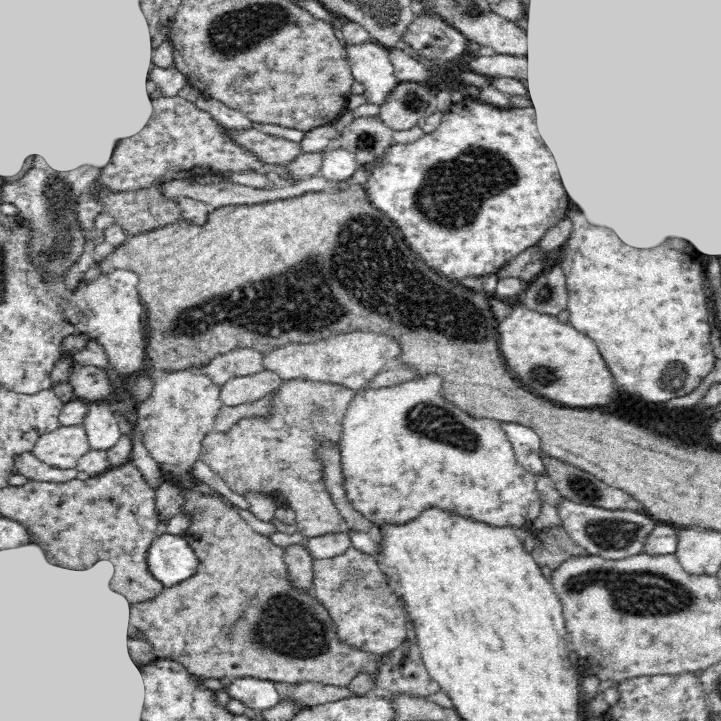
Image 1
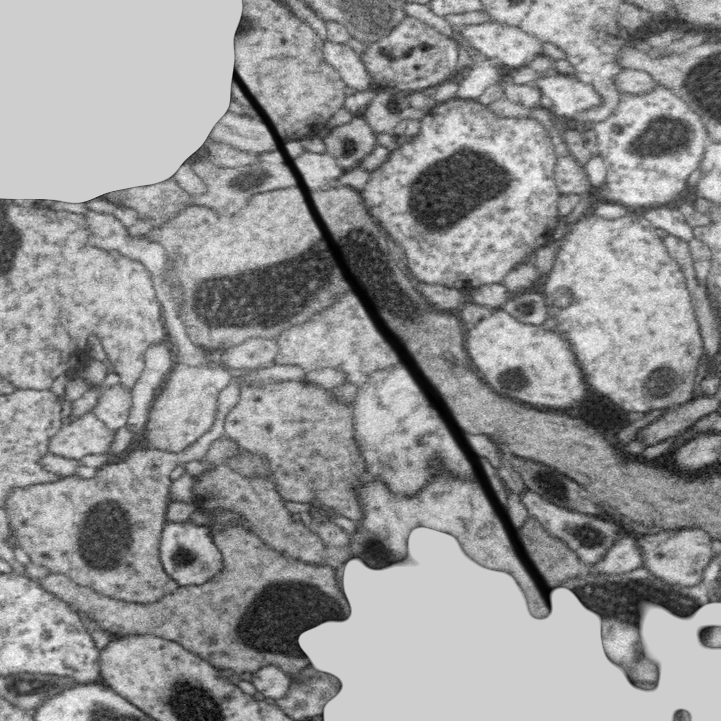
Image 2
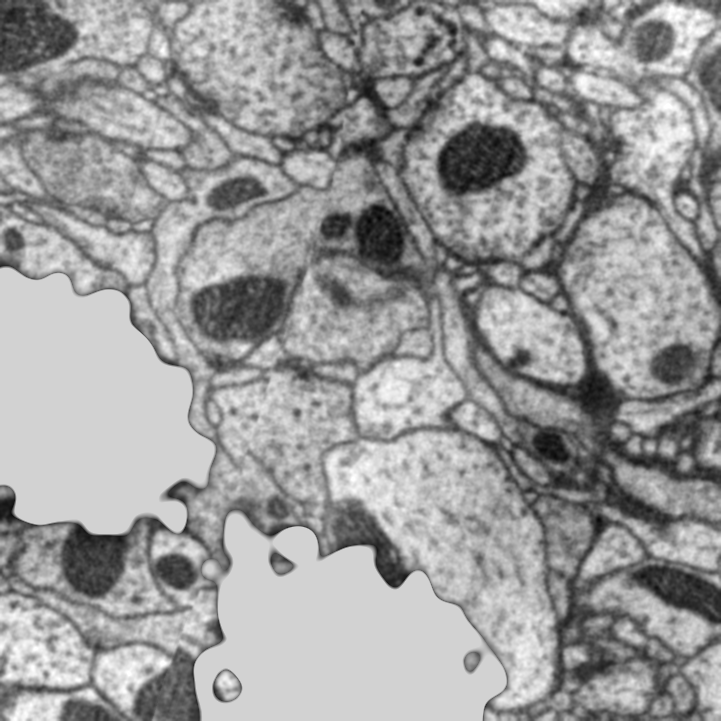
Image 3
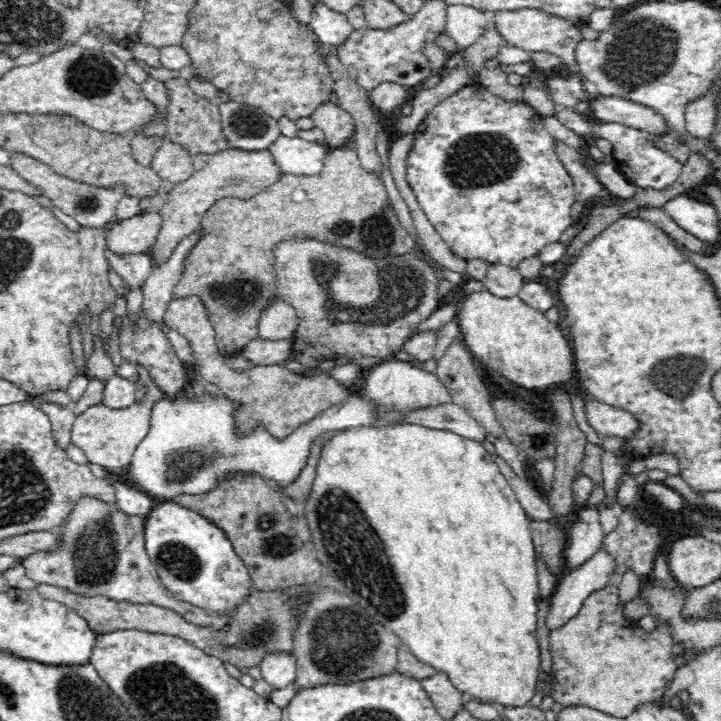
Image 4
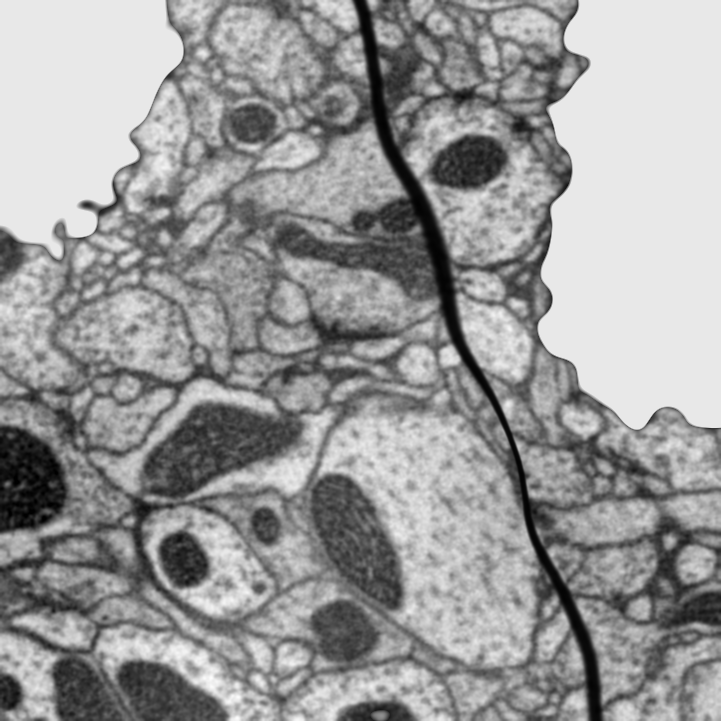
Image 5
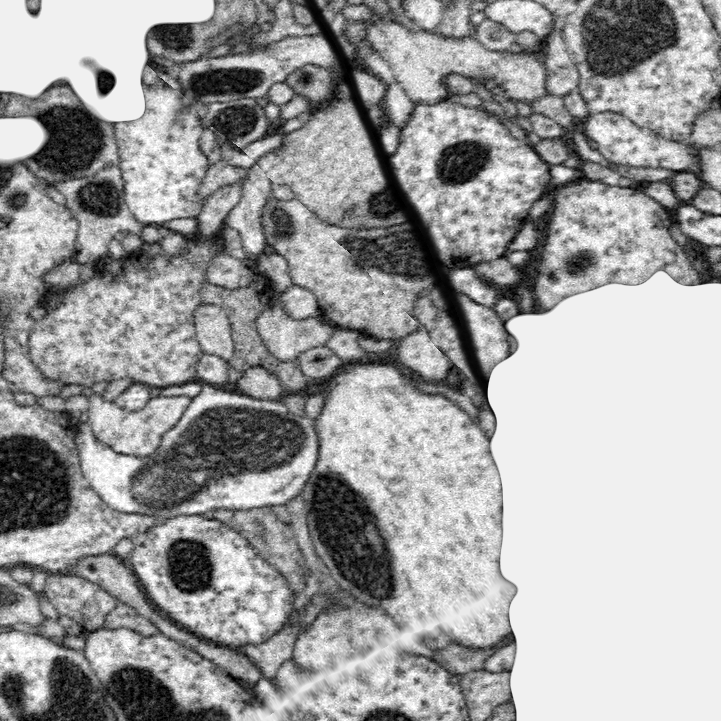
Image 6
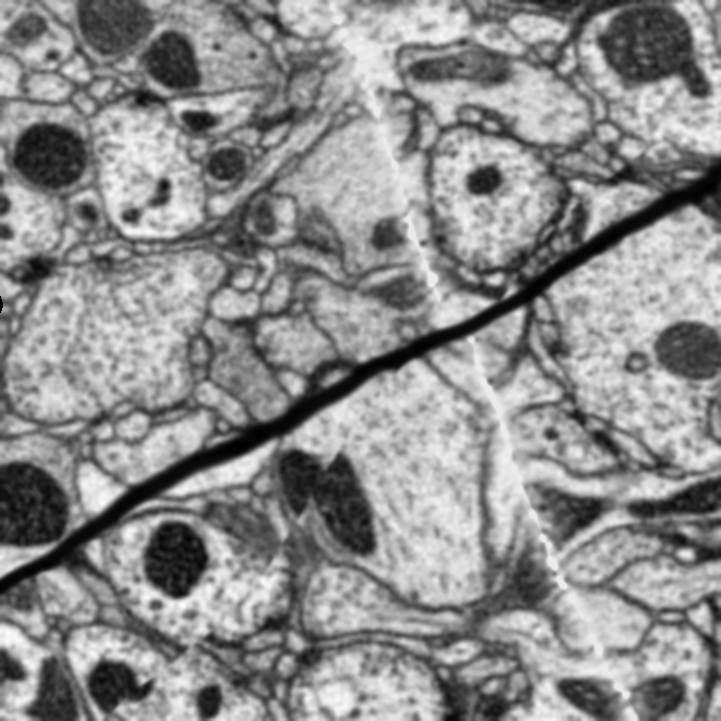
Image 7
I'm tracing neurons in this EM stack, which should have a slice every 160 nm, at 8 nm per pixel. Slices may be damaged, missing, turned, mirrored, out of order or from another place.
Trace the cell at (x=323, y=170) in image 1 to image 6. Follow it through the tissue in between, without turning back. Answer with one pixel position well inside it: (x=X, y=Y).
(x=245, y=216)

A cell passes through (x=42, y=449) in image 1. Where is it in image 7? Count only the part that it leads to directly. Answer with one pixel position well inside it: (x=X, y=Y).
(x=163, y=460)

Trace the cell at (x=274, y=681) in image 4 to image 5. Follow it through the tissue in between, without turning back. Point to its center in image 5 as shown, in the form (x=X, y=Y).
(x=290, y=656)

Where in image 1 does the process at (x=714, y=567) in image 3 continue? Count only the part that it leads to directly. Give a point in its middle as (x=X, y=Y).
(x=699, y=552)

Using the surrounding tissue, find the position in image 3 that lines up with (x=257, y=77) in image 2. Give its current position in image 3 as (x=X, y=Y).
(x=264, y=80)

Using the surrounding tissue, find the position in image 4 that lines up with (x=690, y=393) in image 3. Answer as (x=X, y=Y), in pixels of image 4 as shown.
(x=687, y=403)

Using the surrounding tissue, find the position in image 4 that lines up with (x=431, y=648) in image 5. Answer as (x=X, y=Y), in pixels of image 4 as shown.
(x=421, y=651)

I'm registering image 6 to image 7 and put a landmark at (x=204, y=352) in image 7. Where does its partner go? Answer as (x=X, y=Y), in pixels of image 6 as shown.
(x=210, y=327)

